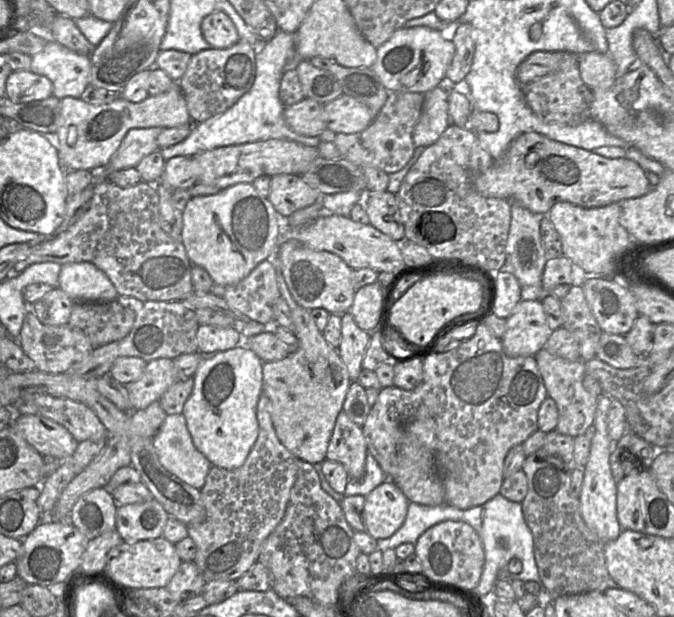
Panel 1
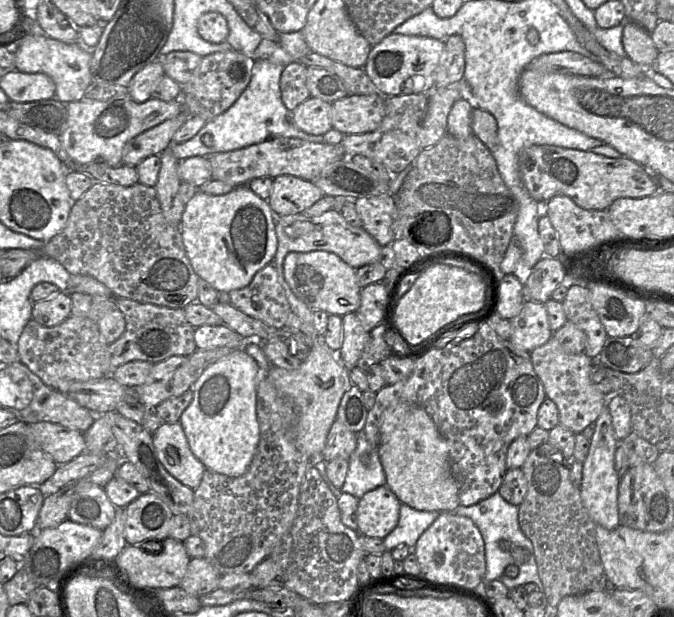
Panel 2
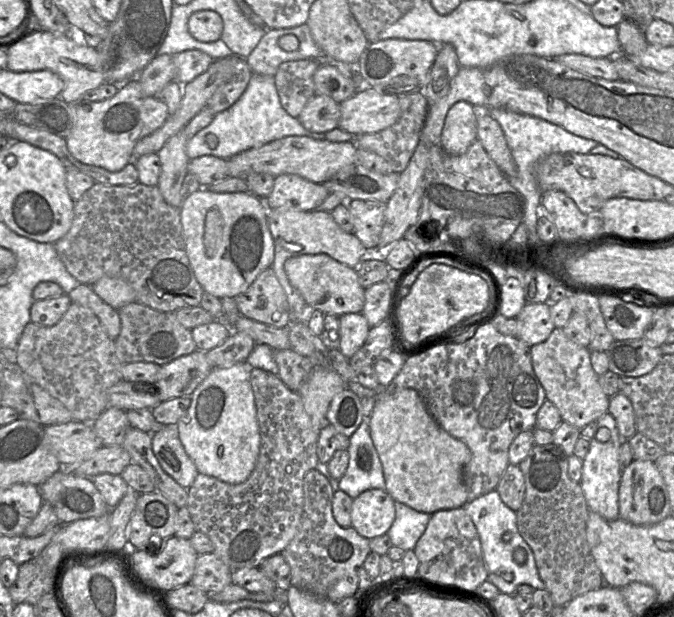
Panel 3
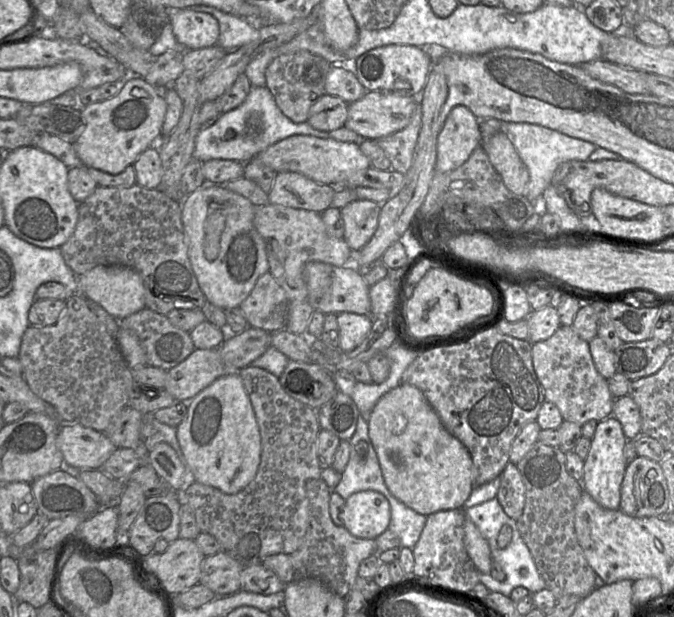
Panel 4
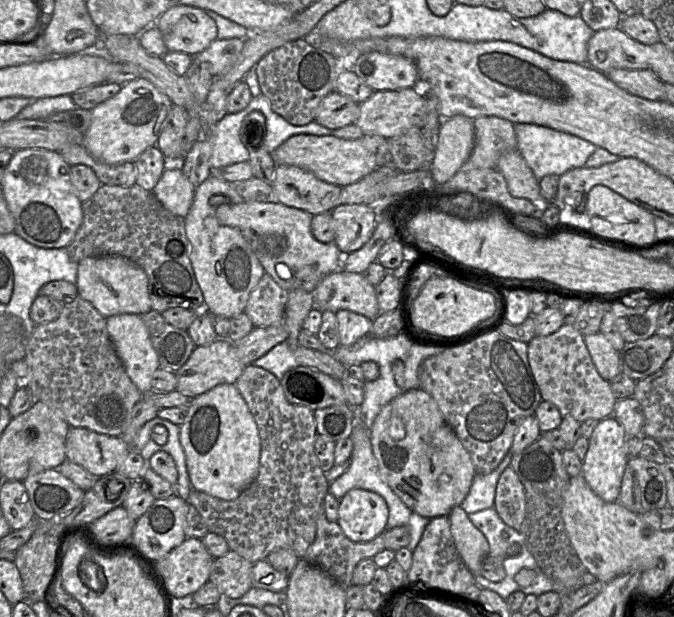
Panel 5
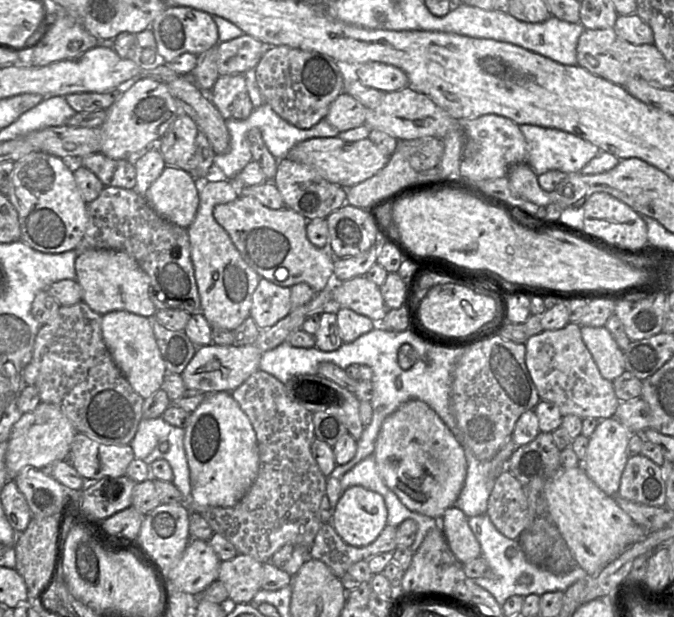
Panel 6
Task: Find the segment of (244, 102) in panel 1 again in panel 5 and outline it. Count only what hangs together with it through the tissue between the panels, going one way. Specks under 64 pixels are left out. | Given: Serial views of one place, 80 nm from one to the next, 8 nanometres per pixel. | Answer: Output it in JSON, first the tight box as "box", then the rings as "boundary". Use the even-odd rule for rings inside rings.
{"box":[206,95,332,168],"boundary":[[[264,95],[253,97],[248,106],[240,112],[226,114],[219,122],[208,128],[206,138],[212,147],[210,157],[211,168],[221,168],[231,164],[248,161],[253,146],[264,148],[268,153],[273,152],[289,137],[298,134],[331,136],[332,130],[312,121],[303,126],[290,124],[275,113],[269,100]]]}

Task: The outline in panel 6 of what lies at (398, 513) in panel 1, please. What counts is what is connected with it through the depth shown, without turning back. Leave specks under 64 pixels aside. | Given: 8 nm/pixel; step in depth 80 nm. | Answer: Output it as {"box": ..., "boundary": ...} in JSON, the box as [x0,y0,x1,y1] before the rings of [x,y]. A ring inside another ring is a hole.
{"box":[330,486,387,547],"boundary":[[[351,486],[338,500],[330,520],[345,543],[365,547],[376,540],[387,525],[384,498],[362,486]]]}

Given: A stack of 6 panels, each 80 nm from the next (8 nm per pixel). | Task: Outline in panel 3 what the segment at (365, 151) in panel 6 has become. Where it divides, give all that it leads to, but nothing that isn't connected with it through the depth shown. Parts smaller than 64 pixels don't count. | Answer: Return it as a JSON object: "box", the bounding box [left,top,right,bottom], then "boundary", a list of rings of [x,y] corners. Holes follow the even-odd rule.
{"box":[227,136,357,184],"boundary":[[[287,136],[258,148],[238,153],[227,160],[229,177],[243,177],[251,173],[267,173],[274,177],[295,174],[314,183],[322,184],[340,169],[357,163],[357,146],[354,141],[331,142],[307,136]]]}

